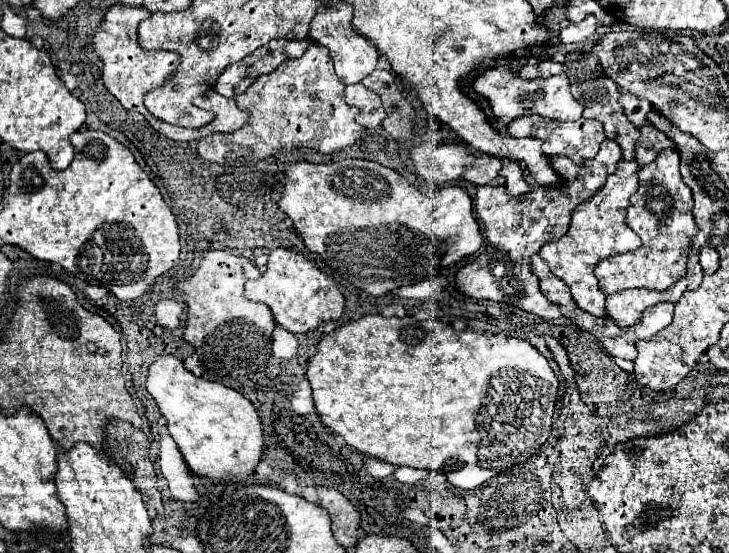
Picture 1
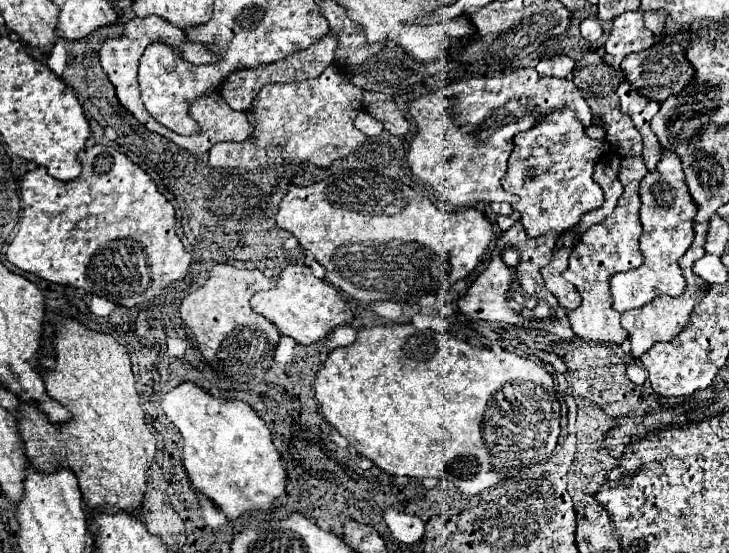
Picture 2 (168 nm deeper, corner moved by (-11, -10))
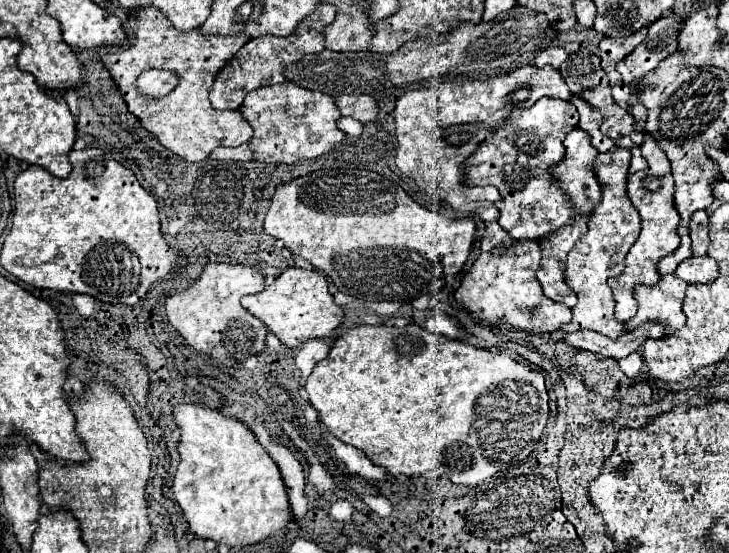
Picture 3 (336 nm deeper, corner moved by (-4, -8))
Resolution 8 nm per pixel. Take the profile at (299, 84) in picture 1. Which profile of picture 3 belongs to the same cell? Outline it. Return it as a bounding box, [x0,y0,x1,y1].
[209,83,345,163]

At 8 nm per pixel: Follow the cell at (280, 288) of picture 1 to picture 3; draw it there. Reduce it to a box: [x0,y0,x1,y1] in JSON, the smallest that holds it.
[241,267,343,349]

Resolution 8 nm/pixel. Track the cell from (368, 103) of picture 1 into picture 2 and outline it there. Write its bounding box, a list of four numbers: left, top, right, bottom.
[354,111,384,135]

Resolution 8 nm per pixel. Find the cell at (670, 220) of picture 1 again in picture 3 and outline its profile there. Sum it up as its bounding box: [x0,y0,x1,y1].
[609,129,679,321]

